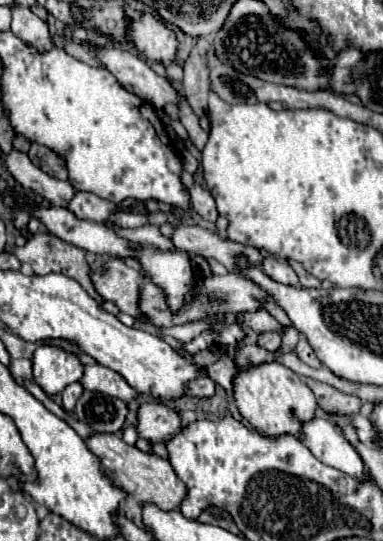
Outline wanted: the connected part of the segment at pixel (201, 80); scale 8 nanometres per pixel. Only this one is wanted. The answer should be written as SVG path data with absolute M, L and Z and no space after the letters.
M198 38L198 42L192 48L190 58L184 66L184 80L182 80L184 96L198 118L208 114L206 100L210 94L210 82L208 82L208 68L204 64L204 56L206 56L208 46L210 44L206 38Z

